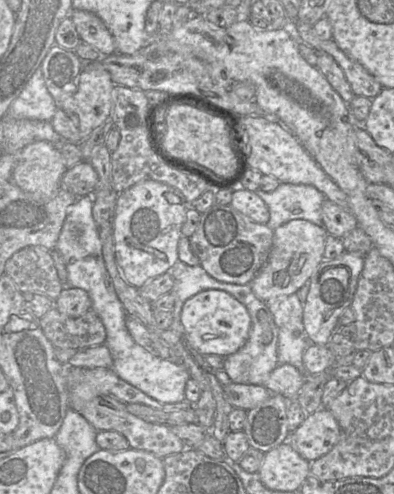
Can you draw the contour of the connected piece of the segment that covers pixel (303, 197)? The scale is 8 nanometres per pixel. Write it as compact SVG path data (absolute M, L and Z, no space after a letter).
M280 183L272 192L264 192L259 188L255 193L268 207L270 218L266 225L271 230L296 219L308 220L325 228L321 214L325 196L316 187Z

